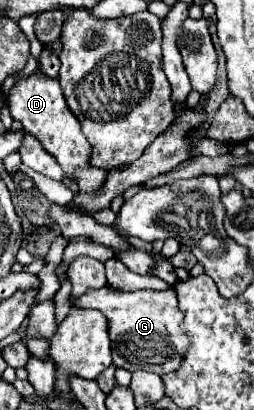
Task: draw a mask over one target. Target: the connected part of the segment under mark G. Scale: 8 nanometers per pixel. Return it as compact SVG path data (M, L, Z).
M101 287L95 291L87 291L83 297L75 299L77 307L93 307L99 309L109 319L111 333L111 351L113 363L117 367L129 371L153 371L159 375L167 375L177 371L185 351L189 349L189 337L181 331L183 311L177 307L177 293L173 287L165 291L113 291L109 287Z

